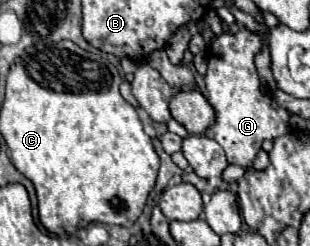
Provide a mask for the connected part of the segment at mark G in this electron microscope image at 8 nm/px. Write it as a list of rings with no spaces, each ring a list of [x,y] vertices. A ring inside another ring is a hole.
[[[225,31],[211,45],[209,69],[205,75],[205,85],[209,91],[207,99],[217,113],[217,123],[211,125],[205,131],[205,135],[209,139],[215,139],[223,147],[227,163],[239,165],[243,169],[249,169],[253,165],[253,159],[265,139],[273,141],[289,131],[289,113],[273,109],[271,93],[259,81],[253,63],[255,53],[259,51],[261,51],[261,41],[257,35],[247,31],[231,35],[229,31]]]

